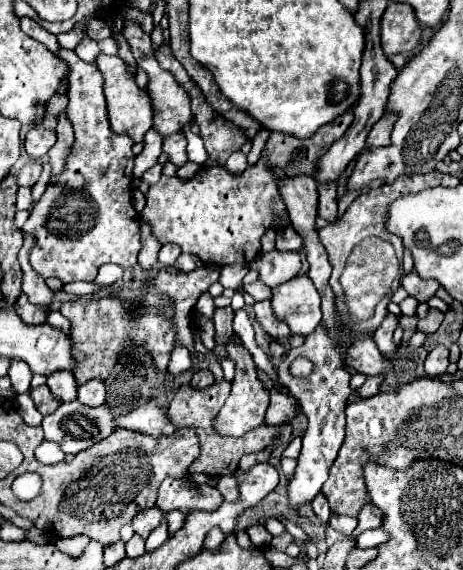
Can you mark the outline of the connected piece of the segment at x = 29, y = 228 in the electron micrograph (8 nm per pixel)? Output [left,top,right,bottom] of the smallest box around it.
[22,49,140,283]

